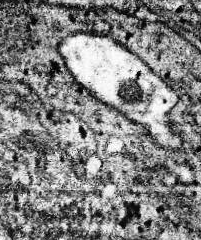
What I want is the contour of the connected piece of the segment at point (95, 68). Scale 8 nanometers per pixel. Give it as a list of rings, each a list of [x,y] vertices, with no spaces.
[[[77,31],[61,39],[59,53],[65,59],[67,69],[75,77],[79,85],[89,89],[97,99],[115,107],[131,121],[149,129],[153,139],[165,149],[179,149],[181,137],[173,135],[169,129],[167,113],[175,107],[177,95],[175,91],[139,59],[133,51],[121,45],[111,35],[93,33],[93,31]]]

